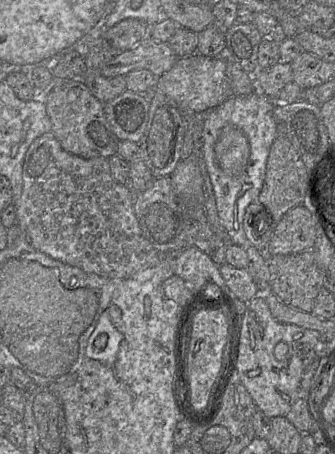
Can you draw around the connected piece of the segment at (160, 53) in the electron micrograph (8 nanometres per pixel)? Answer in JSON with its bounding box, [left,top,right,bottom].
[101,36,178,78]

